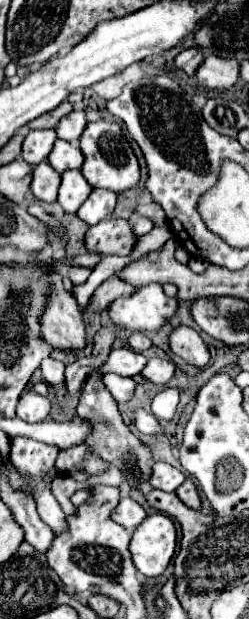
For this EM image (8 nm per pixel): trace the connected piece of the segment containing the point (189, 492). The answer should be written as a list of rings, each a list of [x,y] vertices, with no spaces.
[[[186,479],[184,485],[180,485],[176,489],[176,495],[182,499],[184,505],[188,505],[192,509],[202,509],[202,501],[200,501],[200,495],[196,491],[196,483],[192,479]]]

